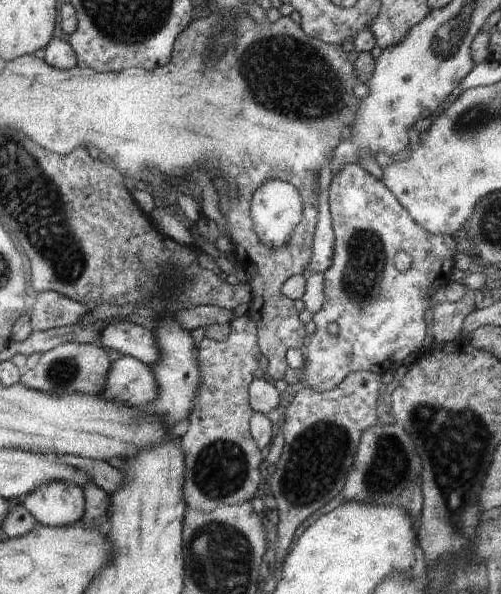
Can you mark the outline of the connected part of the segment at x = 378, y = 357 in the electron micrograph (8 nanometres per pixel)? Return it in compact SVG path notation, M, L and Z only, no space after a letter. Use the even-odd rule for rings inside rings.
M345 165L345 169L326 180L325 185L328 187L335 251L331 267L320 275L323 278L325 303L312 318L316 330L306 341L303 351L305 367L301 379L305 388L321 393L335 389L349 373L367 370L385 375L391 367L399 367L403 359L426 346L430 334L423 315L427 311L429 299L439 287L450 282L454 269L453 257L457 252L452 236L433 235L421 229L385 184L375 179L363 166ZM398 251L405 251L413 260L408 271L396 269L393 259ZM331 323L338 325L337 335L330 333L328 327Z

